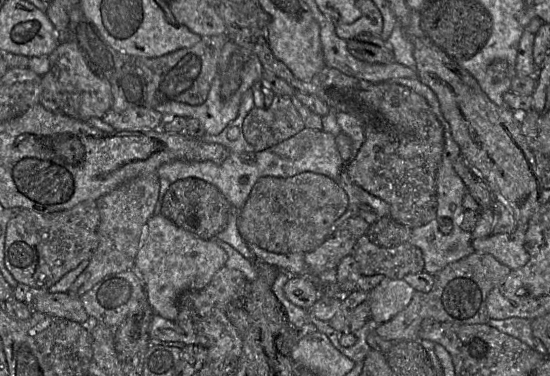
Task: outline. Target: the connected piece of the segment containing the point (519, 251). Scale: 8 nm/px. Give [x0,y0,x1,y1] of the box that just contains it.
[472,225,529,270]

